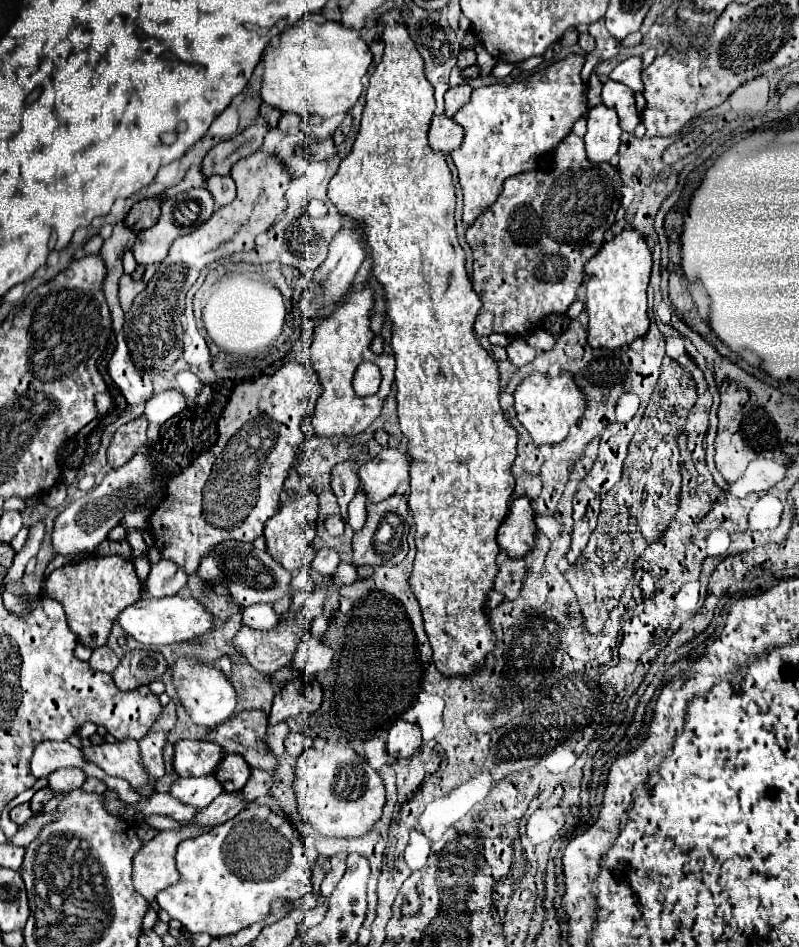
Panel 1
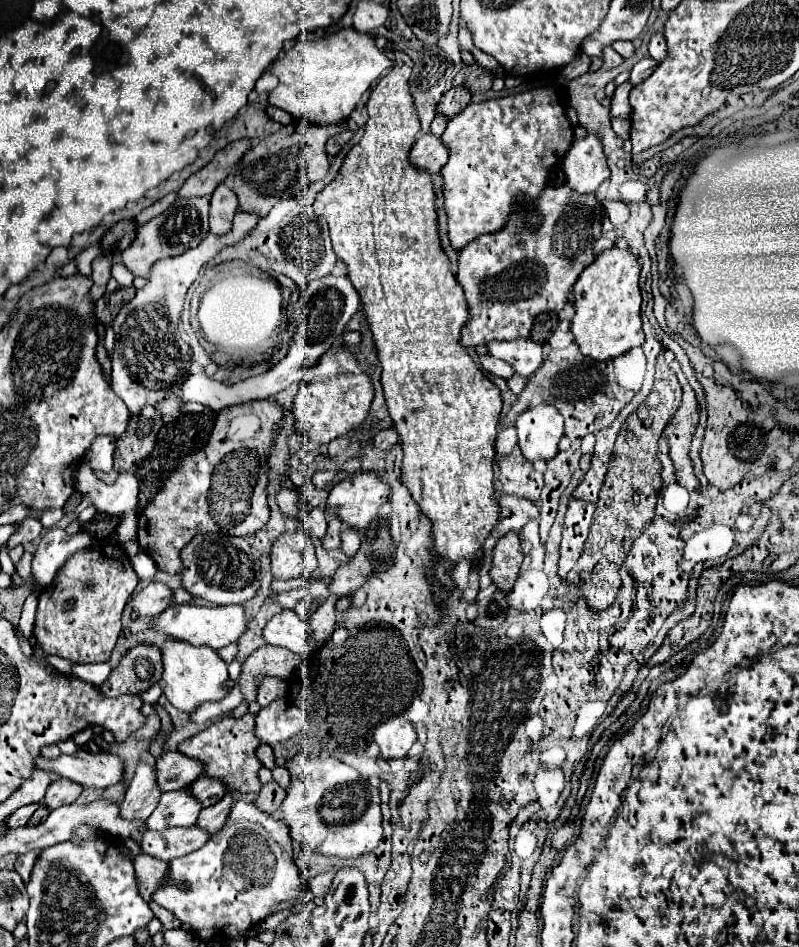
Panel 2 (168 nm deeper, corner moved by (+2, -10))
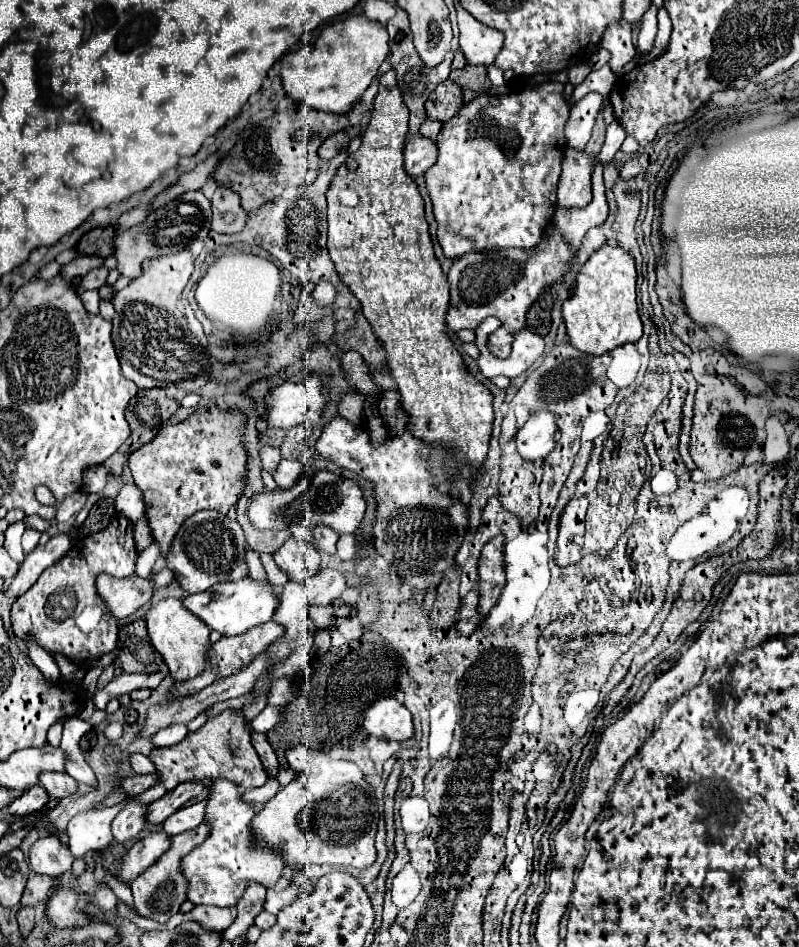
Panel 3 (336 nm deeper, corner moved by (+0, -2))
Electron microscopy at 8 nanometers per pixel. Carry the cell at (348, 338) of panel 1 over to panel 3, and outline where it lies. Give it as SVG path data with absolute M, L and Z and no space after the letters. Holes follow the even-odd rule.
M309 374L305 382L283 382L273 388L269 394L267 402L267 412L265 412L265 422L269 428L293 428L305 422L317 422L321 416L321 410L327 402L325 394L321 392L323 388L323 376L321 374Z

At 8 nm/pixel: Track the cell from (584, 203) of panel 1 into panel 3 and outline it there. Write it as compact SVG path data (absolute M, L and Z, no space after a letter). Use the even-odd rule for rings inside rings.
M551 230L543 236L543 242L533 250L509 248L509 250L485 250L469 252L457 258L447 274L451 286L451 302L447 310L447 328L475 328L487 316L495 316L503 322L505 336L511 340L513 330L525 328L525 314L529 306L539 298L547 284L563 278L575 252L563 242L559 230Z

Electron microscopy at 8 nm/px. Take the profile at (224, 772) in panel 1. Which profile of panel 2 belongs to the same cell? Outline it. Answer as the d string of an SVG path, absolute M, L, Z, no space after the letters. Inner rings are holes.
M203 776L201 780L195 780L191 784L191 792L207 808L207 806L215 804L215 800L219 800L219 798L223 798L227 794L227 786L217 778Z

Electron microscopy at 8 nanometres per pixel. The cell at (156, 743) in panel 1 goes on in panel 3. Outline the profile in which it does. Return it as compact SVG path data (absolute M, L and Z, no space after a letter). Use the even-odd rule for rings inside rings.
M131 802L115 816L111 830L113 830L113 840L117 844L129 842L145 828L145 810L147 810L147 804Z

